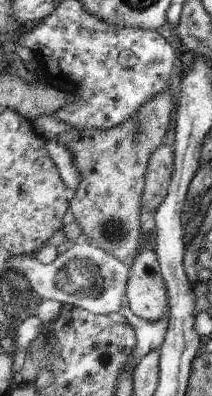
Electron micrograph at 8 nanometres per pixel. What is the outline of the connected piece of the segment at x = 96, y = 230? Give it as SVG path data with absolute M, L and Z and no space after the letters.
M168 88L145 103L135 116L128 117L115 128L108 130L75 130L53 116L39 116L33 120L37 133L47 141L57 138L72 150L81 181L72 201L71 211L82 233L83 240L104 249L133 267L139 255L139 245L150 244L150 233L145 222L142 193L144 177L151 154L161 147L163 137L171 131L171 113L175 109Z

